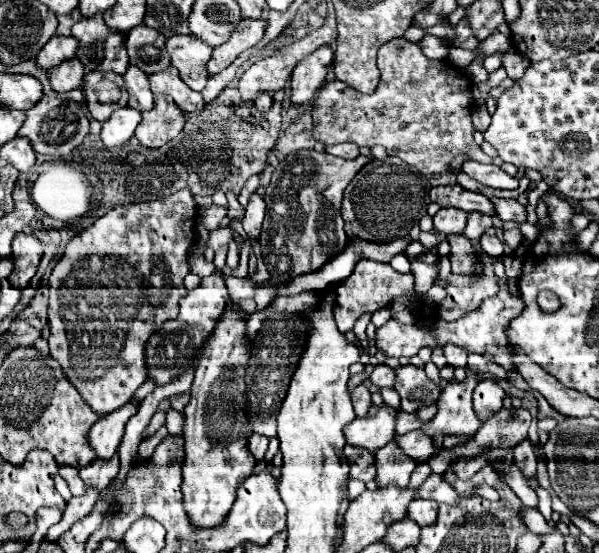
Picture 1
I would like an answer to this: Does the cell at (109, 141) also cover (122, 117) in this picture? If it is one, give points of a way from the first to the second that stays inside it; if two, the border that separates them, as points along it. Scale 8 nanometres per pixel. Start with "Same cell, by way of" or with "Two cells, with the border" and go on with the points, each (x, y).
Same cell, by way of (122, 130)

